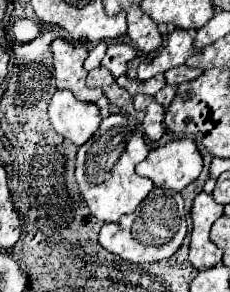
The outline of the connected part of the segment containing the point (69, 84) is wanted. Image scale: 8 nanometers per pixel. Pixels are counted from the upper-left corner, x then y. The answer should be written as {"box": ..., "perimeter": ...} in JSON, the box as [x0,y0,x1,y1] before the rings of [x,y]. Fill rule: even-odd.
{"box":[51,38,101,102],"perimeter":[[[61,38],[51,42],[53,52],[53,66],[55,66],[55,80],[59,90],[71,90],[77,100],[83,102],[97,102],[101,98],[101,90],[91,90],[85,86],[87,72],[83,70],[83,62],[87,58],[87,50],[81,44],[69,44]]]}

